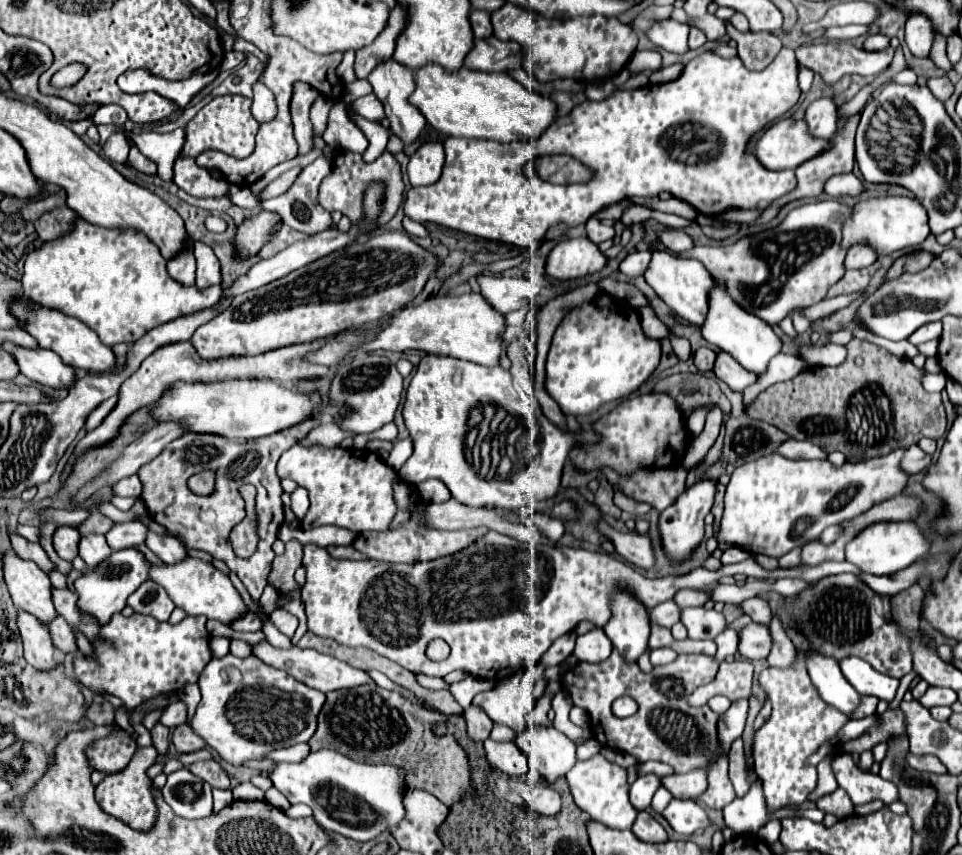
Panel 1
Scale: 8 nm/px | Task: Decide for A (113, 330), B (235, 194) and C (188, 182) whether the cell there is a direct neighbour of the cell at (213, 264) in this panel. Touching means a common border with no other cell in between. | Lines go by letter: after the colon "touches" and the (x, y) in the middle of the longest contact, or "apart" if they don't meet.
A: touches (207, 287)
B: apart
C: apart

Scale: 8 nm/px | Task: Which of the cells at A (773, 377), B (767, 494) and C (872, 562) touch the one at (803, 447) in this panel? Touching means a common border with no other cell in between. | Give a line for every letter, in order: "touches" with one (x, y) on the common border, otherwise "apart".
A: apart
B: touches (798, 459)
C: apart

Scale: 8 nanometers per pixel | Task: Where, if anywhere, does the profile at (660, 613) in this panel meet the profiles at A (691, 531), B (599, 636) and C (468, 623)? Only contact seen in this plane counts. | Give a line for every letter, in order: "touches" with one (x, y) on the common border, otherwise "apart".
A: apart
B: apart
C: touches (660, 602)

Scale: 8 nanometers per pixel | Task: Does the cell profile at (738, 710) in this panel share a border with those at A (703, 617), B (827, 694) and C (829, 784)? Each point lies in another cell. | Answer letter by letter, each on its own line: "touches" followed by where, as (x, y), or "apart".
A: apart
B: apart
C: apart

